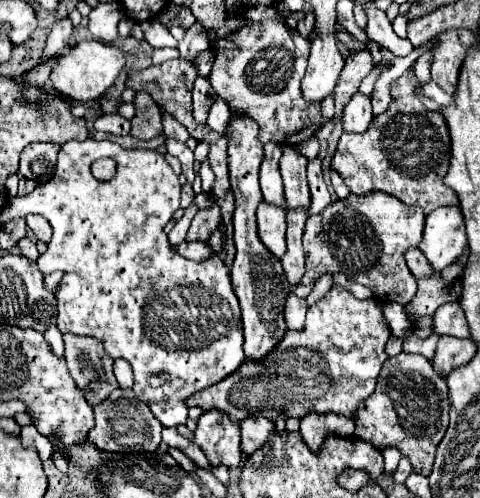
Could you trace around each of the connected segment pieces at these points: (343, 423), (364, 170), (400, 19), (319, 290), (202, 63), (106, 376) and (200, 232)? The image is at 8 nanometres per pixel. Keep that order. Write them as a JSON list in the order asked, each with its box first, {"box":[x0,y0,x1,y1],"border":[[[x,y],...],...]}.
[{"box":[300,413,354,451],"border":[[[308,413],[300,421],[300,435],[312,451],[318,451],[324,437],[336,433],[340,437],[354,435],[354,421],[350,417],[336,417],[336,413]]]},{"box":[332,81,458,215],"border":[[[404,81],[392,91],[392,103],[388,111],[384,111],[382,115],[376,115],[372,125],[364,133],[348,133],[348,131],[342,133],[336,153],[332,157],[332,171],[336,171],[344,179],[344,183],[354,195],[384,191],[388,195],[394,195],[406,205],[422,207],[424,215],[428,215],[438,207],[458,203],[456,193],[448,189],[442,181],[448,171],[448,163],[450,163],[450,137],[448,137],[448,127],[444,117],[440,113],[428,111],[424,103],[412,91],[412,85]]]},{"box":[392,3,410,38],"border":[[[407,3],[401,5],[399,8],[398,17],[396,17],[392,23],[394,32],[401,38],[407,38],[407,30],[404,27],[404,24],[407,24],[406,13],[408,12],[408,9],[410,9],[410,5]]]},{"box":[306,274,333,307],"border":[[[324,274],[322,275],[314,284],[314,287],[311,293],[306,298],[307,305],[310,307],[331,289],[333,284],[333,276],[332,274]]]},{"box":[194,49,214,77],"border":[[[208,49],[208,51],[202,51],[202,53],[198,53],[198,55],[196,55],[196,59],[194,59],[194,63],[196,63],[198,75],[202,75],[202,77],[208,77],[208,73],[210,73],[210,67],[212,67],[212,63],[214,63],[212,51]]]},{"box":[64,335,118,407],"border":[[[64,335],[64,343],[68,371],[76,387],[84,391],[88,405],[94,407],[110,397],[110,393],[118,389],[118,381],[112,373],[114,359],[104,353],[104,345],[84,335]]]},{"box":[186,205,222,241],"border":[[[218,205],[200,209],[192,219],[186,241],[208,241],[208,237],[216,231],[220,219],[222,217],[220,217],[220,207]]]}]

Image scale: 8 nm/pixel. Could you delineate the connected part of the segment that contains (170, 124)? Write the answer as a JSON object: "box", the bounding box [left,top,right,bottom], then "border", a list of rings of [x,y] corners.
{"box":[162,115,188,143],"border":[[[164,115],[162,117],[162,127],[164,127],[164,135],[166,137],[174,137],[174,139],[178,139],[178,141],[182,141],[182,143],[186,143],[188,141],[188,131],[184,129],[184,125],[180,125],[174,117],[170,117],[170,115]]]}

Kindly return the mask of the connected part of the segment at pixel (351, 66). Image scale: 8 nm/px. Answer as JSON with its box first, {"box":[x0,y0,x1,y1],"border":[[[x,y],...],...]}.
{"box":[334,49,372,117],"border":[[[368,49],[364,51],[354,51],[354,55],[346,61],[334,95],[336,95],[336,117],[342,117],[342,109],[344,105],[350,101],[350,97],[356,93],[360,81],[372,71],[372,55],[368,53]]]}

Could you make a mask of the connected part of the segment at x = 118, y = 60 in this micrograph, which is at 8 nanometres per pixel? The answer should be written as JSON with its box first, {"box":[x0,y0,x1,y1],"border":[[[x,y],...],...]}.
{"box":[50,39,126,103],"border":[[[96,39],[80,41],[54,61],[50,81],[52,81],[54,89],[58,93],[62,93],[64,97],[70,97],[72,101],[78,101],[78,103],[88,103],[88,101],[100,99],[104,95],[104,91],[108,87],[112,87],[114,79],[118,77],[118,73],[124,67],[124,63],[126,63],[126,59],[120,49],[104,45]]]}

